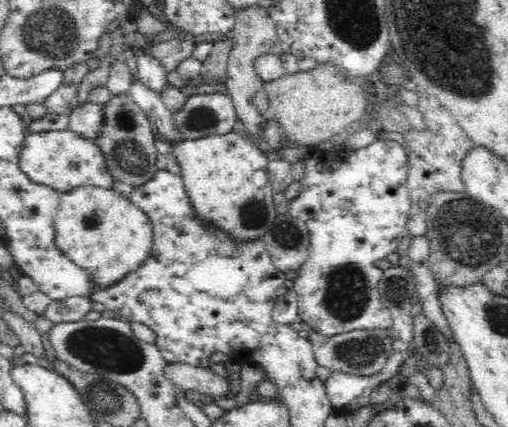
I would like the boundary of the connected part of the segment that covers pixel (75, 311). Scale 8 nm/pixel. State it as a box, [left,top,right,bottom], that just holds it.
[44,296,93,325]

